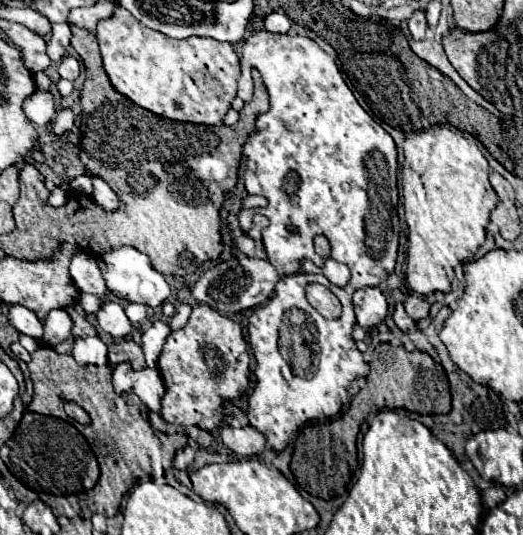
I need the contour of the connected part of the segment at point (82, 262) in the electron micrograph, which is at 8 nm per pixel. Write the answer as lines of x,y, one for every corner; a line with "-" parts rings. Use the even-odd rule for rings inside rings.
76,253
72,257
70,275
72,275
74,283
78,285
78,289
84,293
94,293
94,295
108,293
104,287
104,279
100,275
100,269
96,267
94,257
90,257
88,253

